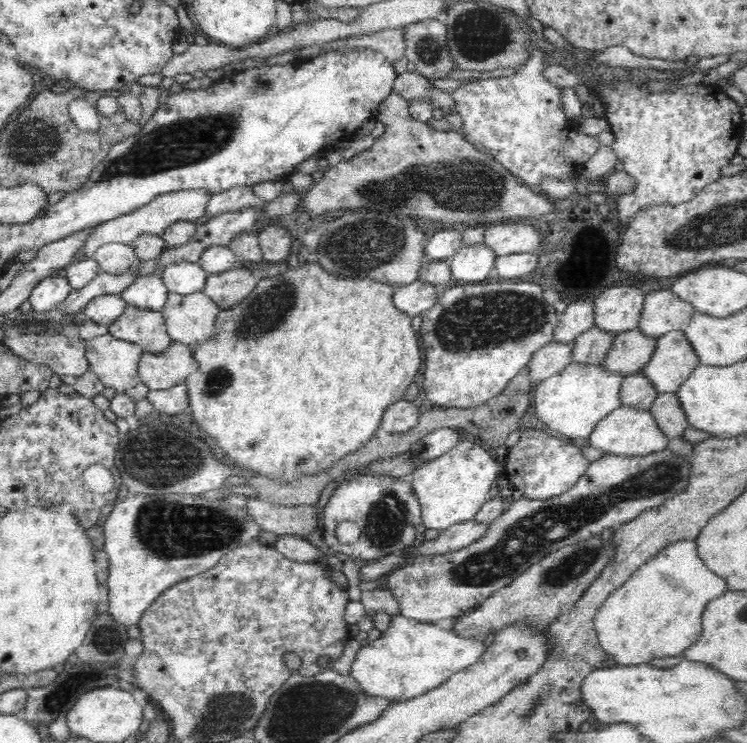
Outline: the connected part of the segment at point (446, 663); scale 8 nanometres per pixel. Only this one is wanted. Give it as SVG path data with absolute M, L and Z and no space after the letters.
M401 614L392 615L388 630L358 651L349 675L368 696L386 696L396 703L440 686L455 673L477 663L486 649L482 640L462 637L452 629L440 629L435 623L422 623Z

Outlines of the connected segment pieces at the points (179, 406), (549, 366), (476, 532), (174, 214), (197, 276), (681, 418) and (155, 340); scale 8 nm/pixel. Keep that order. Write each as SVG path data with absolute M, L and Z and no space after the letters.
M185 383L175 384L166 390L149 390L147 400L154 407L155 416L159 414L178 415L189 410L188 387Z
M549 342L532 355L526 366L531 383L537 385L550 376L564 370L572 360L573 342Z
M468 520L458 524L452 524L450 528L440 531L437 538L432 540L426 539L420 545L416 545L416 550L412 552L412 556L432 556L432 554L446 554L447 552L453 550L466 548L466 546L470 546L469 544L480 540L480 538L486 534L487 528L490 525L494 524L478 524L475 520Z
M201 188L198 190L178 190L178 192L168 192L157 196L154 200L150 200L148 204L132 212L93 227L92 234L78 249L78 254L82 254L82 258L91 258L96 253L96 250L104 244L124 243L129 245L130 242L134 242L142 234L161 236L167 227L178 221L202 222L203 214L211 196L212 194L205 192Z
M190 262L172 264L161 275L168 291L180 295L203 291L208 276L198 263Z
M675 392L658 393L649 411L660 432L668 439L683 436L688 428L686 415Z
M126 305L124 314L108 326L108 333L118 340L136 343L145 352L164 352L171 344L170 336L160 310Z

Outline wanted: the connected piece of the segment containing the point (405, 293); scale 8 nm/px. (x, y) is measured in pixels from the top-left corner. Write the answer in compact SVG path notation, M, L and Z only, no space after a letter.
M416 279L410 284L397 286L393 302L396 308L414 317L431 309L450 285L451 283L426 284Z

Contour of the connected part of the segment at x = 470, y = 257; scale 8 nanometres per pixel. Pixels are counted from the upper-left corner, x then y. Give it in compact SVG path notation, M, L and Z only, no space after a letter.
M483 242L472 246L463 246L449 259L452 280L472 282L488 278L498 256Z

